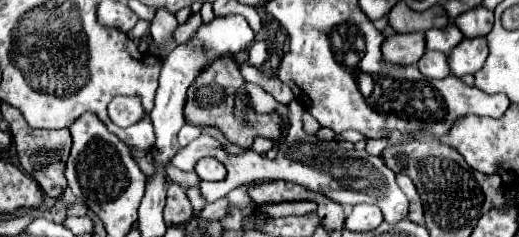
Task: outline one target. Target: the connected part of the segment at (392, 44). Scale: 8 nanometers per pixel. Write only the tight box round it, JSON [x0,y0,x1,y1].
[383,34,425,64]

